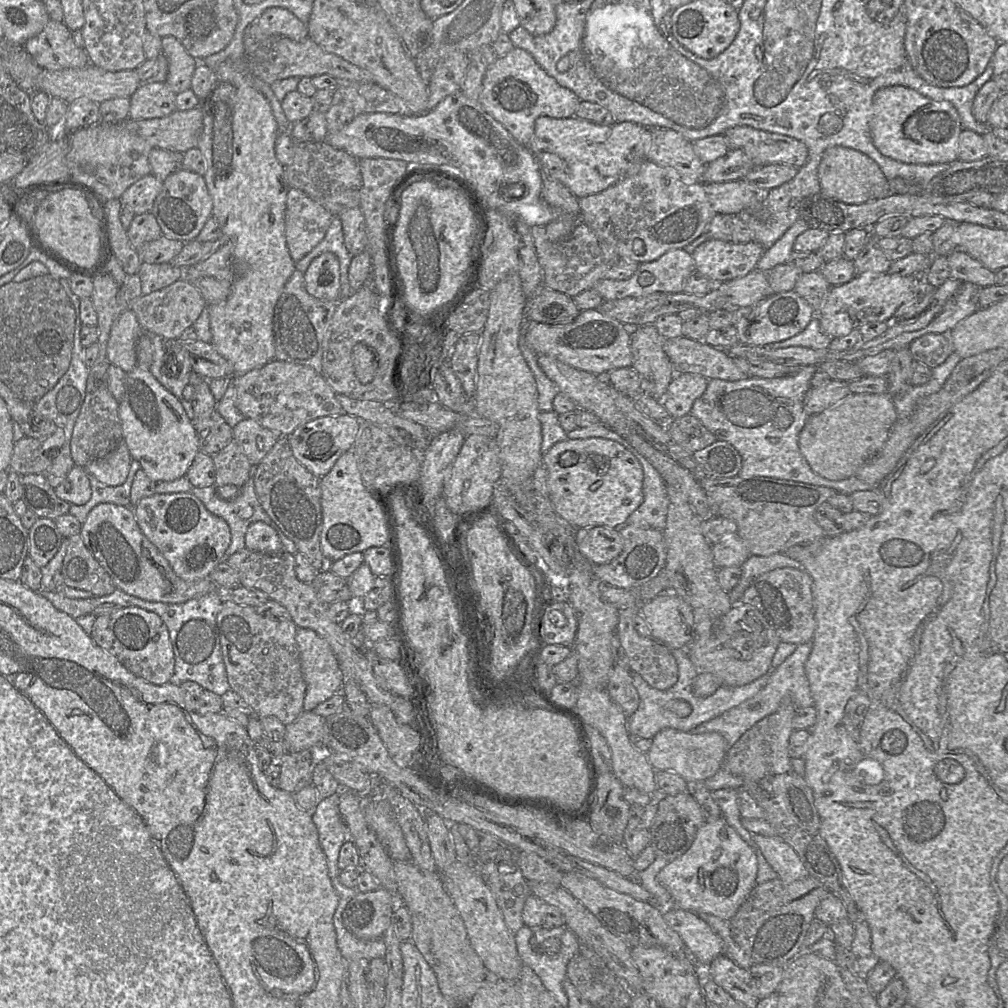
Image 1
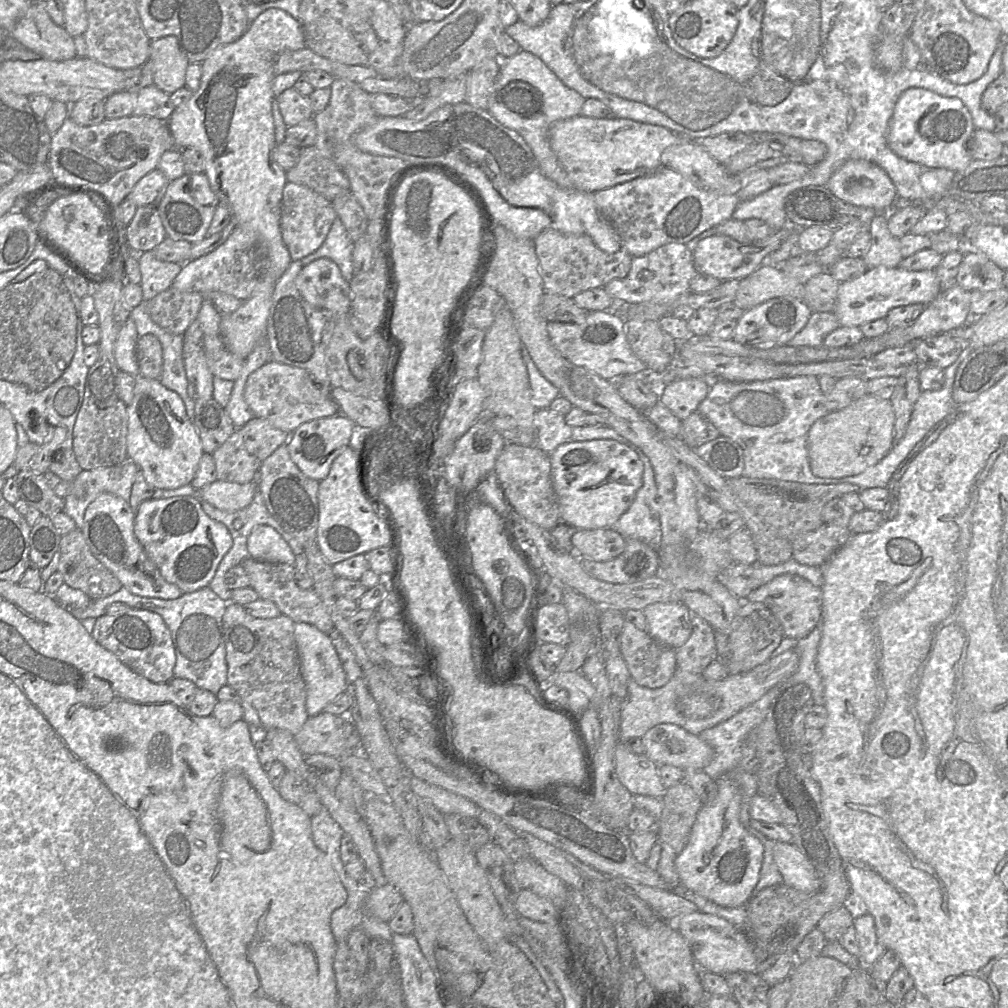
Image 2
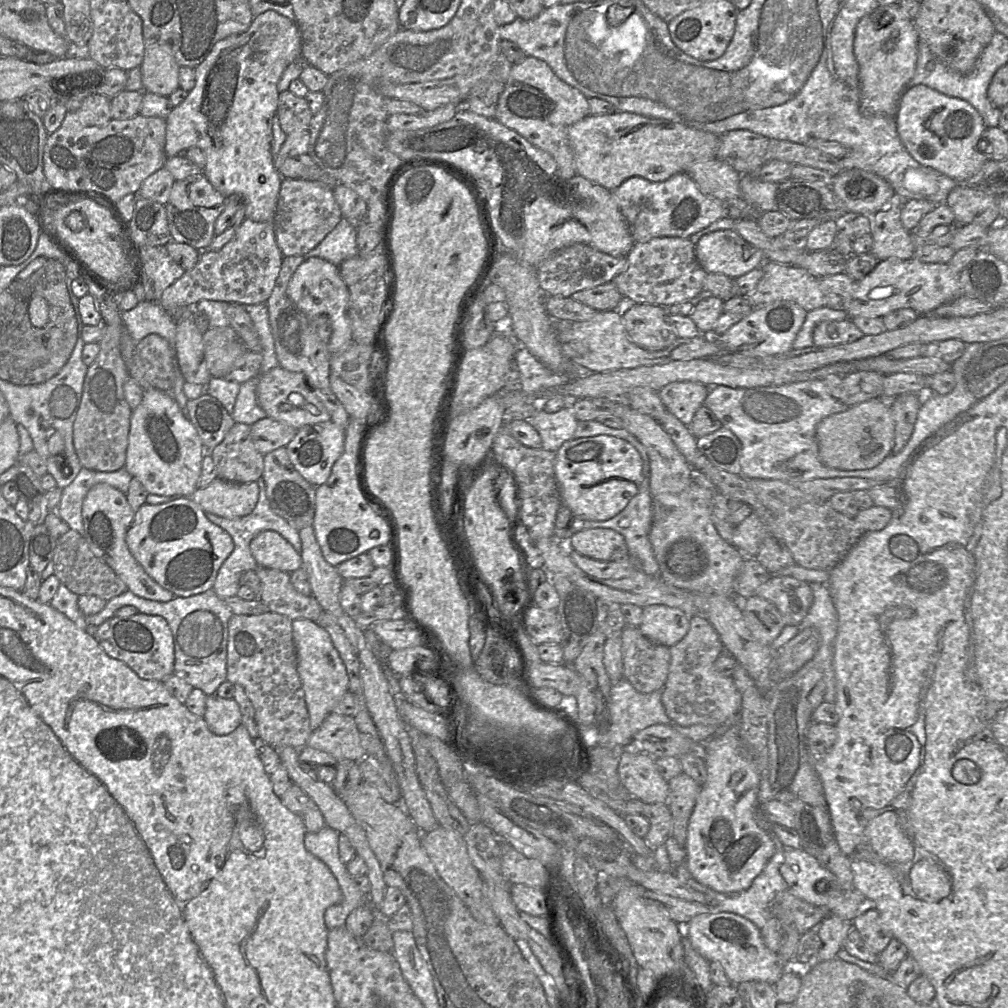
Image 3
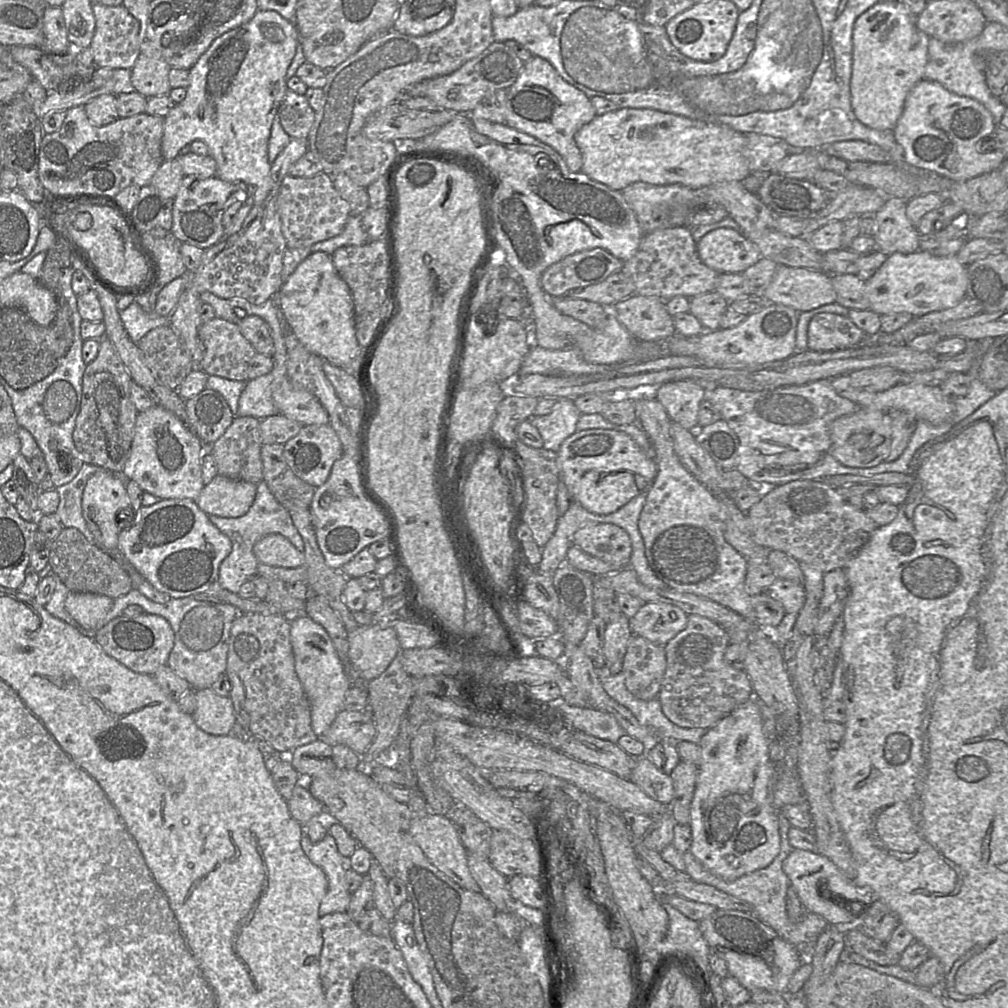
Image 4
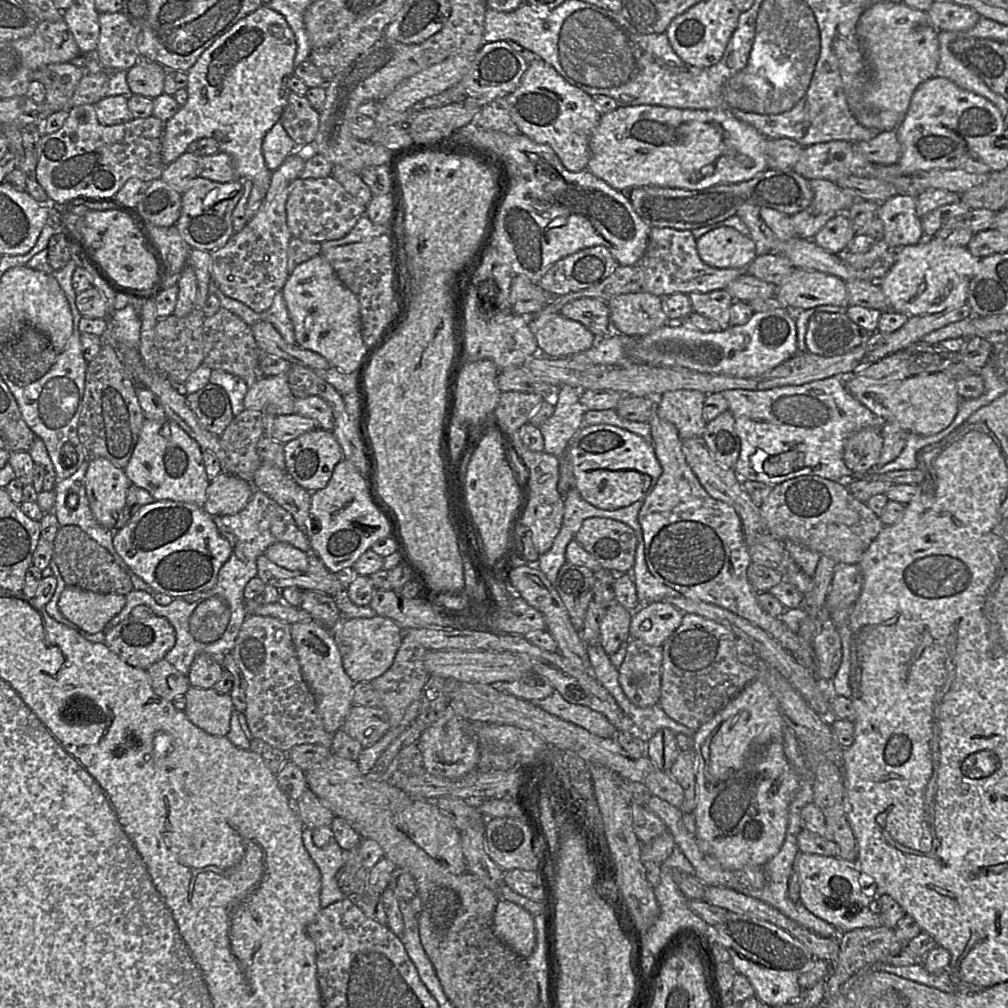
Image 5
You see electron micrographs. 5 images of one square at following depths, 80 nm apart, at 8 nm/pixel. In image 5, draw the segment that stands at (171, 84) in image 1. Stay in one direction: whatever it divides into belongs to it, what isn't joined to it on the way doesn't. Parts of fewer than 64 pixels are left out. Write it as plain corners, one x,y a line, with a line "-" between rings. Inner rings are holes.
139,59
127,71
127,83
133,94
155,99
164,93
167,70
159,63

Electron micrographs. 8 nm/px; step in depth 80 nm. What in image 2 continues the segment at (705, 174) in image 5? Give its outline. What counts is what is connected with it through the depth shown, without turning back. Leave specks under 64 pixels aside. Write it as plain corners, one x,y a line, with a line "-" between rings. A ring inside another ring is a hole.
579,115
557,121
549,128
551,149
571,180
573,189
585,193
595,193
636,178
651,175
662,167
662,152
681,139
685,138
663,126
614,117
598,119

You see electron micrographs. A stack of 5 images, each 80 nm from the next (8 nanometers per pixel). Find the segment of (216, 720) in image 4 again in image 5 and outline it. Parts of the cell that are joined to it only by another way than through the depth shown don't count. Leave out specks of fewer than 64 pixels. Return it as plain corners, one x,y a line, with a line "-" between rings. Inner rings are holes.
190,687
184,697
184,713
191,723
213,736
228,734
234,710
229,694
218,694
213,688

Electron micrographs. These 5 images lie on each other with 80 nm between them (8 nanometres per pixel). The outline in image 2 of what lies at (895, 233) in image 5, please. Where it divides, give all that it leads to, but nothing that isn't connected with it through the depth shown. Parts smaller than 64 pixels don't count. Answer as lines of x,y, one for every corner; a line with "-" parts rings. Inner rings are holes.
879,212
867,226
871,241
863,260
868,268
877,266
898,267
903,259
899,249
899,241
888,229
888,213

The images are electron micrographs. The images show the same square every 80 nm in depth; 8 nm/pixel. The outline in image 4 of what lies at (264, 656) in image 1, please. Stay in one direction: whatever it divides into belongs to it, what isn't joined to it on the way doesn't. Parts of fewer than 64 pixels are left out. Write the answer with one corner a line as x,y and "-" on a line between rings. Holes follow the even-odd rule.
239,614
230,630
225,672
237,674
244,685
250,732
287,756
295,748
319,739
313,732
310,706
295,672
290,630
283,614

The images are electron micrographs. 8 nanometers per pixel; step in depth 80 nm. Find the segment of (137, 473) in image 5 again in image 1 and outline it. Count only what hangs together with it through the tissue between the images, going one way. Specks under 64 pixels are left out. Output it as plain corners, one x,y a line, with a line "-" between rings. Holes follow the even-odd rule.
136,367
126,375
126,389
119,402
123,440
132,459
138,461
141,470
153,482
174,481
186,475
196,454
199,452
198,437
180,401
167,391
151,374
149,369

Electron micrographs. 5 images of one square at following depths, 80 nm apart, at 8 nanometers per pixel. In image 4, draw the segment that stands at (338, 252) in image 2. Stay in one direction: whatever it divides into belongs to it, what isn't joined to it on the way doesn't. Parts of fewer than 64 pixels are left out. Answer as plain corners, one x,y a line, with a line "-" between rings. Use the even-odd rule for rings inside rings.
350,216
343,231
332,238
313,244
311,254
315,252
325,252
332,255
335,250
344,246
361,246
369,241
363,229
361,216

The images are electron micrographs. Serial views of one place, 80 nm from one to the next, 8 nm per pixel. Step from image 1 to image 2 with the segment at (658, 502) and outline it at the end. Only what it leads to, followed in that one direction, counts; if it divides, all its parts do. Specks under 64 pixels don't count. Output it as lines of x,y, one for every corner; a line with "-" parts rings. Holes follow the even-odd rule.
633,450
643,463
642,484
630,507
609,528
626,538
643,541
657,553
661,542
661,529
654,471
646,455

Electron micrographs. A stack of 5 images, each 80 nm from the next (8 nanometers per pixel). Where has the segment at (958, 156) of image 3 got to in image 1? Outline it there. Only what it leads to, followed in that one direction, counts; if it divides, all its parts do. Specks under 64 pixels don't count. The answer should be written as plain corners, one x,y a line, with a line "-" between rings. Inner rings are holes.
905,86
884,87
873,95
869,127
875,147
897,161
940,164
958,160
958,138
963,126
957,110
948,101
932,100

